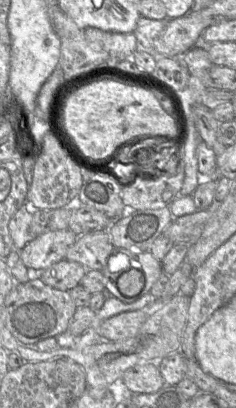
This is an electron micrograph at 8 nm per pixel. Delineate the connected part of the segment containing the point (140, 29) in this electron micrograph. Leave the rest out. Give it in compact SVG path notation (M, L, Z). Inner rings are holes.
M141 16L134 30L139 49L154 57L171 57L171 51L162 41L162 31L165 27L166 20L155 20Z

